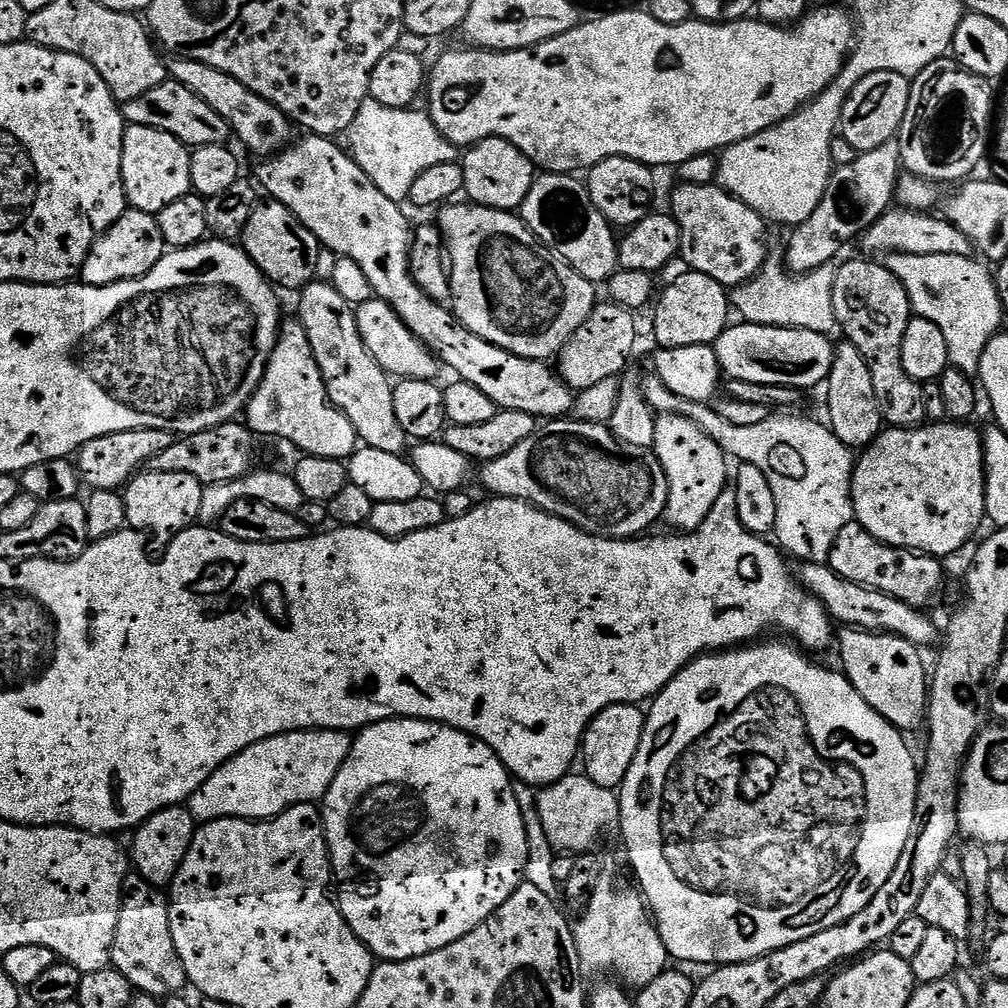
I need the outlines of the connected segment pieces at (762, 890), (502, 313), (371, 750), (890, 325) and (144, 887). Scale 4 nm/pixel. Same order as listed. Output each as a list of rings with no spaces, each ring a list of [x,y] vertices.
[[[752,642],[747,646],[737,646],[727,650],[712,650],[707,654],[697,656],[654,697],[650,704],[652,709],[649,707],[646,712],[642,730],[642,746],[638,746],[638,754],[634,754],[634,762],[618,789],[620,802],[618,828],[624,835],[624,848],[628,851],[628,860],[632,863],[633,870],[636,871],[637,882],[635,881],[635,883],[647,901],[647,906],[655,919],[656,928],[660,931],[662,942],[665,943],[669,957],[673,961],[685,960],[688,964],[712,964],[708,966],[746,964],[749,960],[756,960],[760,956],[777,952],[794,942],[802,942],[802,938],[814,938],[814,934],[822,934],[822,930],[830,930],[830,926],[845,924],[847,920],[854,918],[854,914],[858,914],[858,910],[866,910],[866,906],[870,906],[870,902],[874,898],[874,894],[878,894],[878,890],[882,890],[882,886],[886,886],[886,878],[890,878],[890,874],[894,874],[894,866],[898,866],[898,858],[902,858],[902,850],[906,850],[906,842],[910,838],[910,830],[914,826],[918,760],[917,757],[916,760],[912,757],[912,752],[908,749],[907,742],[904,741],[907,740],[905,733],[870,707],[862,698],[862,694],[858,694],[858,690],[854,690],[854,686],[848,681],[848,677],[844,675],[843,671],[831,672],[830,669],[823,668],[820,664],[811,664],[804,657],[807,655],[791,643],[788,643],[789,645],[760,643],[764,642]]]
[[[449,202],[439,209],[438,227],[444,238],[446,260],[450,265],[448,292],[452,296],[450,309],[462,327],[472,331],[502,350],[513,352],[523,359],[551,361],[568,340],[586,322],[598,303],[597,285],[591,284],[551,252],[524,225],[519,215],[484,208],[471,202]]]
[[[397,718],[359,729],[346,762],[342,762],[342,770],[338,770],[330,790],[324,795],[322,819],[340,913],[346,918],[350,930],[354,930],[358,939],[371,950],[373,957],[381,961],[409,960],[422,954],[434,954],[434,950],[442,950],[442,946],[450,946],[450,942],[458,942],[458,938],[470,934],[470,930],[486,922],[486,918],[490,918],[490,914],[494,914],[494,910],[498,910],[498,906],[502,906],[502,902],[506,902],[506,898],[510,898],[510,894],[514,894],[514,890],[520,887],[530,853],[524,812],[520,809],[520,800],[512,784],[513,777],[504,769],[498,754],[494,754],[494,750],[490,750],[490,746],[481,740],[467,736],[457,728],[438,724],[434,720]]]
[[[864,258],[868,260],[848,260],[843,265],[842,263],[836,269],[836,277],[834,278],[834,314],[839,331],[844,331],[843,339],[849,344],[858,346],[858,350],[862,350],[862,358],[866,358],[866,366],[870,366],[870,378],[874,378],[874,398],[878,398],[878,406],[880,413],[884,419],[885,425],[888,428],[918,428],[928,420],[926,414],[926,402],[924,401],[924,384],[919,380],[910,378],[910,374],[906,374],[906,366],[902,366],[902,334],[906,334],[906,326],[912,321],[914,315],[912,311],[912,303],[906,294],[906,290],[902,286],[902,282],[890,269],[884,267],[883,263],[874,261],[872,258]]]
[[[129,874],[124,879],[124,894],[120,897],[118,934],[114,934],[112,967],[116,968],[137,993],[153,998],[179,996],[189,987],[188,975],[178,958],[174,938],[170,934],[169,897],[146,878]]]

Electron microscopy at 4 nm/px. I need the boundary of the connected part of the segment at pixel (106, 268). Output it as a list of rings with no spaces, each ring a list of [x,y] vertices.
[[[127,209],[122,218],[97,237],[83,264],[80,278],[88,285],[112,285],[116,281],[133,280],[148,273],[164,257],[168,247],[153,213]]]

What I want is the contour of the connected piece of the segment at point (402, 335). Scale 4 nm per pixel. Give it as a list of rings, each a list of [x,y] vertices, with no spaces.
[[[373,298],[355,305],[355,310],[358,334],[362,336],[362,342],[366,342],[366,350],[384,367],[389,377],[430,381],[437,379],[436,371],[442,368],[440,360],[400,321],[398,314],[386,301]]]

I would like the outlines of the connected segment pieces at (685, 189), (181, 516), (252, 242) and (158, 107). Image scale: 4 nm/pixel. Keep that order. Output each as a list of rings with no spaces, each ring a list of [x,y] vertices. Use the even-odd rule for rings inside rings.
[[[680,182],[676,186],[672,192],[670,215],[680,227],[679,259],[685,260],[691,271],[706,274],[729,290],[757,276],[769,259],[768,244],[764,241],[768,236],[764,217],[715,183]]]
[[[141,470],[128,481],[122,492],[126,502],[127,527],[145,534],[157,532],[164,537],[184,532],[200,520],[204,489],[205,485],[190,474],[158,474]]]
[[[271,198],[265,201],[265,204],[264,201],[257,203],[250,214],[250,222],[246,222],[242,237],[244,253],[256,263],[258,270],[273,285],[281,289],[305,288],[317,279],[315,266],[322,249],[320,240],[310,230],[306,230],[304,223],[289,208]]]
[[[175,82],[154,86],[154,90],[146,90],[142,98],[123,101],[122,111],[128,124],[150,126],[169,132],[174,134],[174,138],[178,138],[193,149],[211,144],[224,144],[227,136],[230,136],[230,125],[213,108],[206,106],[206,102],[198,98],[198,94],[186,90],[186,86]]]

